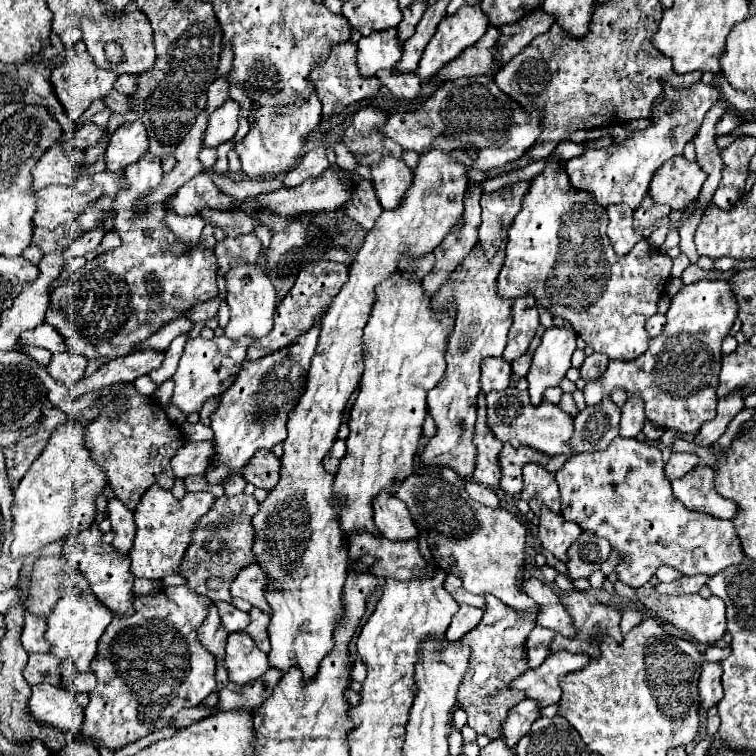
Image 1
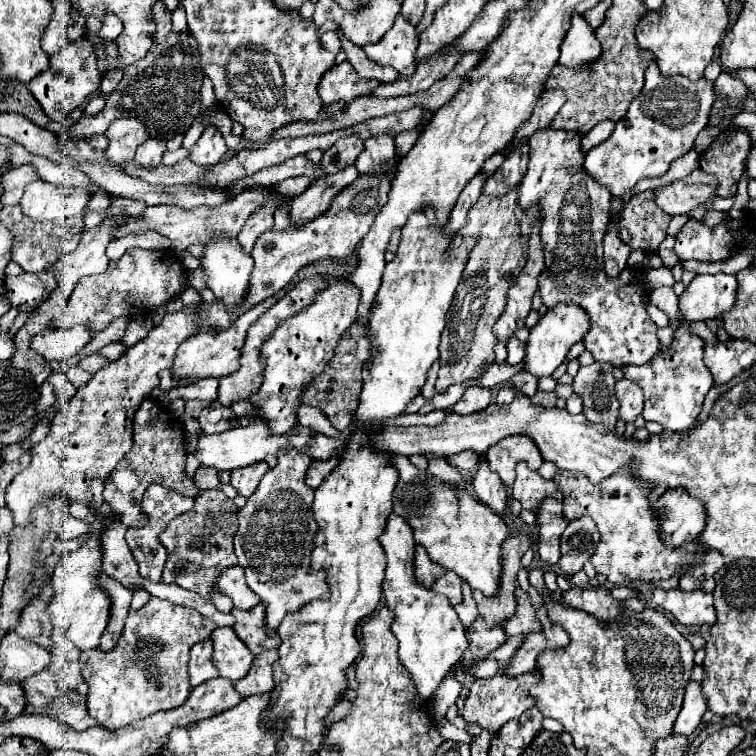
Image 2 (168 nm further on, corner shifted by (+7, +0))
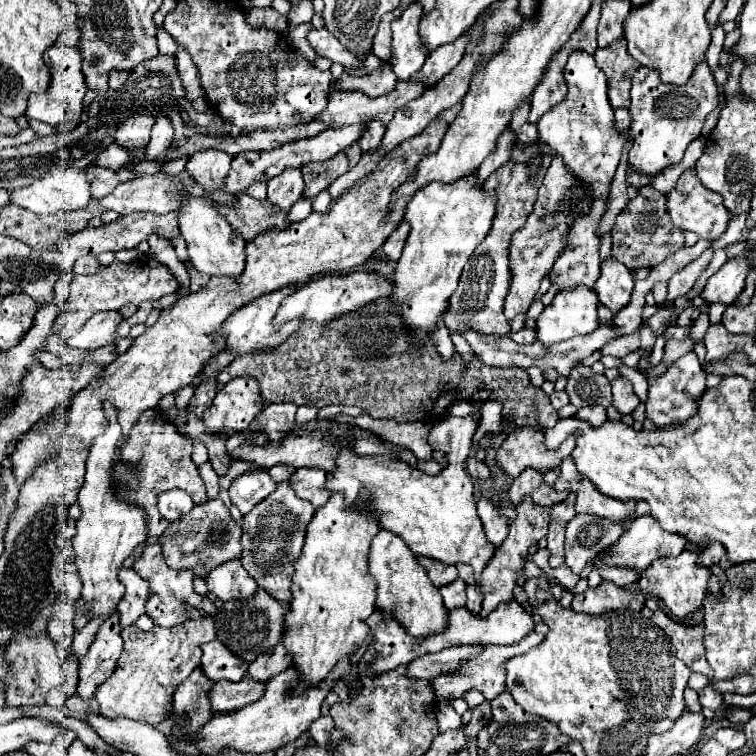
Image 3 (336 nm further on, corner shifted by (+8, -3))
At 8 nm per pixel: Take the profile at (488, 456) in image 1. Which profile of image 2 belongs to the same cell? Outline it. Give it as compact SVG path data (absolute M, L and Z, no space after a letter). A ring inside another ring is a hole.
M483 462L473 478L473 492L479 502L491 508L491 512L503 516L507 506L507 490L501 482L501 478L489 468L487 462Z

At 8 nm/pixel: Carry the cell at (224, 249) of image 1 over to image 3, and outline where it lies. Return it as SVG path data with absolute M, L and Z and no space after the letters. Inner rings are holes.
M286 169L276 179L268 181L268 203L278 211L288 211L304 191L304 179L300 169Z

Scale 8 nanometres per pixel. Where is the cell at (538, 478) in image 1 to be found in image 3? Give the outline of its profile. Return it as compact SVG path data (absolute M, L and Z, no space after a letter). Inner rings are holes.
M524 469L518 479L514 479L510 491L508 491L508 499L518 505L526 495L532 495L538 487L542 485L542 473L536 469Z

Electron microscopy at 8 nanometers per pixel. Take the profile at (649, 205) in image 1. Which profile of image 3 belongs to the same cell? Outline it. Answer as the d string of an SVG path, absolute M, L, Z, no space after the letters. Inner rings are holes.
M652 185L640 189L640 193L628 201L626 209L616 217L612 229L612 257L622 261L628 269L654 267L662 263L670 253L684 245L684 235L676 229L666 213L666 197Z

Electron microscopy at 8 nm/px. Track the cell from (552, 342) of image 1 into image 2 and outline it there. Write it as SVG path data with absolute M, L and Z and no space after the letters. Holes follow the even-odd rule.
M555 304L547 310L547 314L531 328L531 336L527 340L527 354L525 354L525 370L535 374L537 378L551 376L557 366L565 360L569 348L585 338L589 332L589 316L577 304Z

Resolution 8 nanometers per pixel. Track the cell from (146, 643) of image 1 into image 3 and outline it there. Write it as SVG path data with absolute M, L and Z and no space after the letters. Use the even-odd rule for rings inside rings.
M202 617L196 621L188 619L176 627L154 627L152 631L140 631L136 625L132 625L132 627L122 629L122 639L124 639L124 651L118 659L114 673L96 689L96 701L100 705L100 715L106 719L128 717L134 721L158 725L160 721L172 715L172 695L176 687L192 673L194 667L200 665L202 645L216 639L216 629L210 617Z

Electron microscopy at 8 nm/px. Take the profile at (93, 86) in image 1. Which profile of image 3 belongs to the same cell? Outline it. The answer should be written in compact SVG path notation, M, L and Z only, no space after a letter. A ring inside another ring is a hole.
M50 47L44 53L44 59L50 65L50 85L48 91L36 95L32 93L28 99L28 109L26 115L28 119L38 119L50 125L60 125L66 121L80 121L82 109L84 109L84 95L88 91L88 85L84 83L84 73L82 73L82 55L78 47Z

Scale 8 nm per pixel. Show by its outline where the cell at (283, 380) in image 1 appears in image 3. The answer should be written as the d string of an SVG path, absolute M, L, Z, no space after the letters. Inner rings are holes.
M348 273L348 275L324 275L318 279L308 281L306 285L298 287L294 291L294 295L286 297L284 303L280 305L274 323L276 325L284 325L292 319L298 319L300 323L318 323L318 325L326 325L330 321L336 321L340 315L352 313L380 297L388 297L392 293L390 283L376 275L376 273Z

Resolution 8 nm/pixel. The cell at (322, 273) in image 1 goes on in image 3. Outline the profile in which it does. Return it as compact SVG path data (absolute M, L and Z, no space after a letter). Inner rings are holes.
M234 377L230 383L220 387L212 405L206 409L206 433L226 439L232 433L246 429L262 411L262 405L260 383L256 383L256 377Z

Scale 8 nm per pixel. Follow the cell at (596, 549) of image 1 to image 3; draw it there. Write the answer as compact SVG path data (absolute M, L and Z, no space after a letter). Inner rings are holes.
M576 515L566 527L566 565L572 569L572 573L580 575L586 563L592 561L596 553L616 543L620 535L622 527L610 523L608 519L596 515Z

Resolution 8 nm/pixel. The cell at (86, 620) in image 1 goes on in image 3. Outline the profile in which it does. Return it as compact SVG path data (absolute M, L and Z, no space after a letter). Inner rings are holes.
M104 403L104 411L108 415L108 429L100 437L94 439L90 447L90 455L86 461L86 479L78 493L78 505L82 509L80 519L76 521L76 535L72 539L74 563L78 567L78 575L82 581L80 597L88 603L88 611L92 611L92 619L100 615L110 615L124 595L124 585L118 581L118 569L124 559L134 551L134 547L146 541L146 511L128 505L116 499L110 491L110 483L114 477L114 465L122 461L120 447L128 437L122 435L120 425L116 421L116 409L112 403Z

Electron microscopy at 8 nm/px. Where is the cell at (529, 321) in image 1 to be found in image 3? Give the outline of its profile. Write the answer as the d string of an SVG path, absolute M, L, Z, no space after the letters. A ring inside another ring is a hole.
M552 159L544 183L538 189L538 199L534 203L534 211L526 219L524 227L520 227L512 235L510 245L510 267L512 267L512 285L506 295L504 303L504 315L506 319L514 319L518 315L524 315L534 301L534 295L538 293L540 281L546 277L550 267L554 265L554 259L564 249L564 235L574 221L576 215L582 215L588 211L590 199L588 191L568 173L562 159Z

